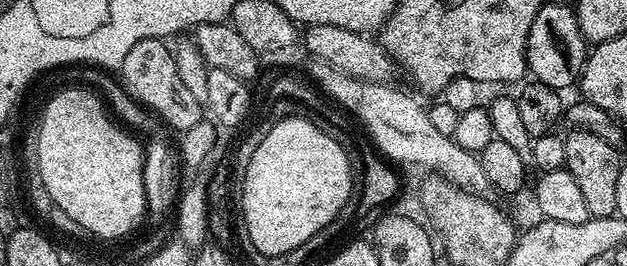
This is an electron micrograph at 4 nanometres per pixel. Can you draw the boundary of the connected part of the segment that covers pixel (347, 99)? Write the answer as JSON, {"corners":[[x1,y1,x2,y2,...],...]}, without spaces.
{"corners":[[327,64,317,65,314,82,327,97,332,97,340,106,345,106,358,121,364,125,366,133,372,137,377,151,389,163,410,162,418,166,426,166,437,170,437,175,451,181,454,186,462,186,465,190,480,192,488,186,486,172,482,172,479,157,466,148,462,148,450,136,442,136,442,132,434,129,428,115,428,106,415,98,415,93,407,94,404,90,395,90,392,84,381,82,365,82,354,75,345,74]]}

